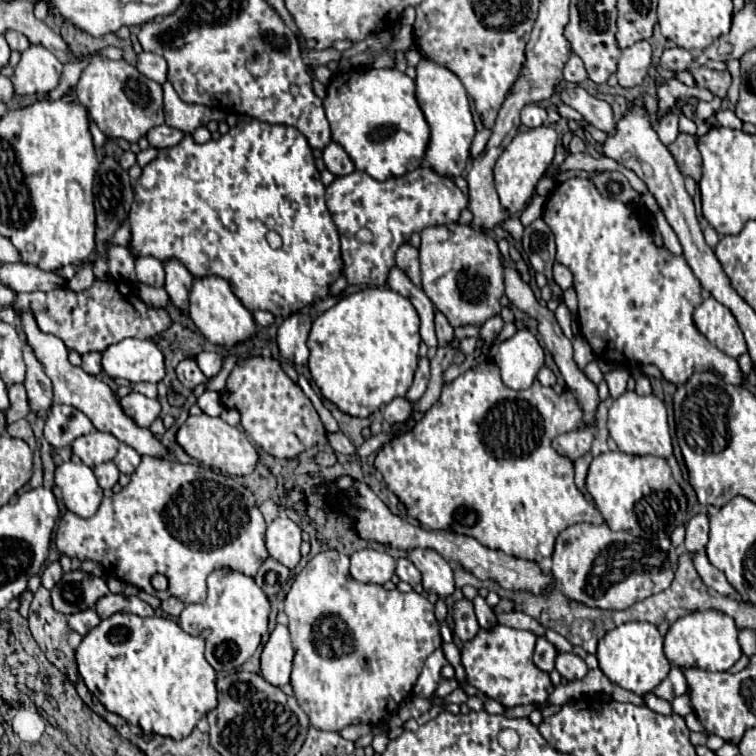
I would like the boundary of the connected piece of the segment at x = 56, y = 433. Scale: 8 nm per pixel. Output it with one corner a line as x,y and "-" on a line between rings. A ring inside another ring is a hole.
55,403
45,421
45,439
53,447
71,445
77,437
87,435
93,429
93,423
85,413
75,407

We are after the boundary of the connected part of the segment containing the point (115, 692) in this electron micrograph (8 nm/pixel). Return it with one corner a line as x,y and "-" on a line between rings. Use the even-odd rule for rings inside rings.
115,613
91,629
79,649
77,665
87,689
105,705
107,711
121,715
125,721
139,725
144,732
165,735
171,739
187,737
197,721
217,707
215,669
205,661
205,637
185,633
173,619
163,617
137,617

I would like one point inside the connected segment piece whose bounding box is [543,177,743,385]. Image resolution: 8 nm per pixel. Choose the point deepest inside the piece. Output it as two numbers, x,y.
636,300

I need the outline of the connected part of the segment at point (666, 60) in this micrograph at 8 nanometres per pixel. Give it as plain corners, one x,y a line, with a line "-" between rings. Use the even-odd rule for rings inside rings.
669,47
663,51
661,55
661,67
663,69
669,69
673,73
679,73
679,71
685,71
693,61
693,55
681,47

